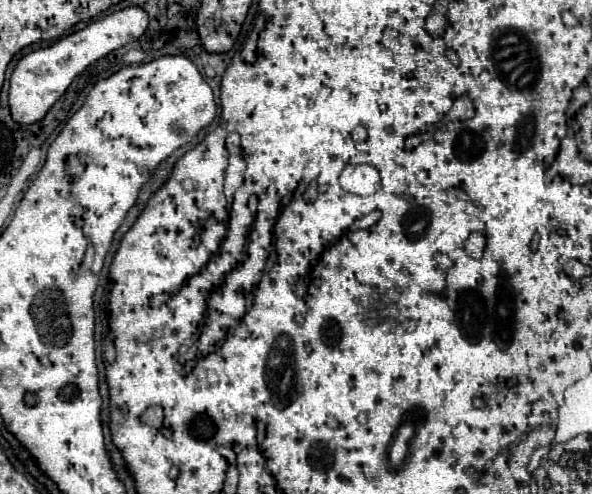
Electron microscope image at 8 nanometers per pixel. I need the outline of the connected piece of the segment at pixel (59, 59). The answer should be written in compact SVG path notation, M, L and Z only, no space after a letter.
M129 6L125 10L113 12L109 16L103 16L99 20L91 22L83 30L77 30L47 48L25 54L17 62L17 66L11 74L11 80L9 80L9 108L11 108L13 120L19 124L33 124L33 122L43 120L47 110L65 94L69 84L89 64L97 62L99 58L107 56L109 52L113 52L133 40L137 40L145 30L147 30L147 12L137 6Z

